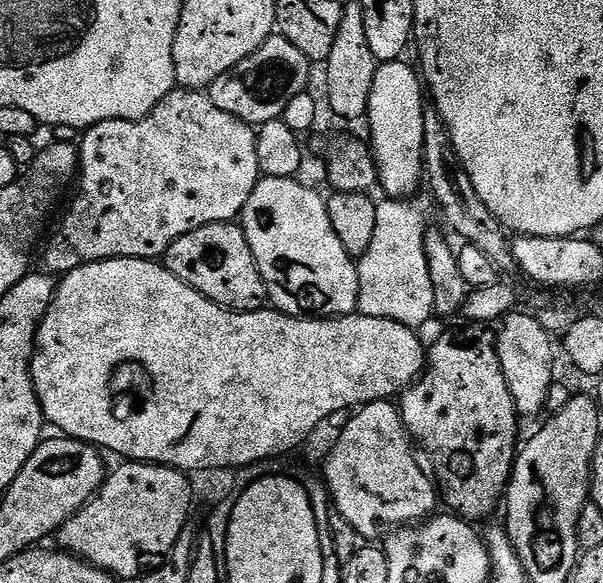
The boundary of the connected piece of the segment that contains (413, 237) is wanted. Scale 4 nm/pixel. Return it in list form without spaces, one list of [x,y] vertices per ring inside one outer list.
[[[420,195],[414,198],[388,197],[377,204],[373,238],[357,260],[357,312],[368,318],[392,319],[415,329],[422,328],[433,317],[433,283],[425,255],[429,211],[432,211],[431,200],[422,199]]]

